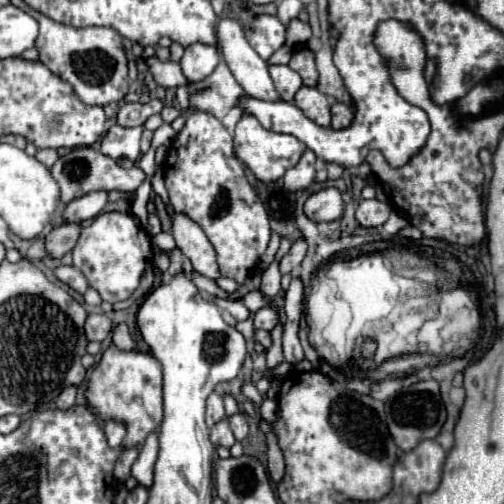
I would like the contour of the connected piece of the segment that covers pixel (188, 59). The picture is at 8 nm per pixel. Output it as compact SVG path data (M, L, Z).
M193 43L185 49L185 55L181 59L181 69L187 81L199 83L213 73L217 63L219 63L219 51L215 45Z

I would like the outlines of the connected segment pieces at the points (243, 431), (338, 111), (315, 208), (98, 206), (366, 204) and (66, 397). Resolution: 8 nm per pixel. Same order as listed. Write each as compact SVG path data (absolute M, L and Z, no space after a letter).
M237 413L237 415L229 417L229 425L231 425L231 429L233 429L237 441L243 441L243 439L247 437L249 425L247 425L247 417L245 417L243 413Z
M335 103L331 107L331 115L333 115L333 119L331 119L333 129L349 127L351 121L353 121L353 109L349 105L345 105L345 103Z
M327 187L321 189L317 193L313 193L307 201L305 201L305 215L319 223L319 221L335 221L343 215L343 199L341 199L341 191L335 187Z
M93 191L87 193L85 197L73 199L71 203L67 203L65 209L65 219L67 221L89 221L93 217L97 217L103 207L109 203L109 193L107 191Z
M363 199L355 211L357 221L363 227L375 227L375 225L383 225L391 215L391 207L385 201L379 199Z
M65 387L63 391L61 391L61 395L57 397L57 409L69 409L69 407L73 407L73 403L75 403L75 395L77 395L77 389L75 387Z

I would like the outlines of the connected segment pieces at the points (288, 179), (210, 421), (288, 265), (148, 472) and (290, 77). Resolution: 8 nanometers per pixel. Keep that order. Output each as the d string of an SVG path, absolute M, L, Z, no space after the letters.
M305 149L299 163L285 173L285 177L283 177L285 189L299 191L299 189L309 187L315 181L315 167L313 165L317 165L317 157L311 149Z
M215 389L209 397L207 397L207 413L205 413L205 421L209 427L213 427L217 421L221 421L221 417L225 417L225 409L223 409L223 393L219 389Z
M301 237L301 239L293 241L289 253L281 259L281 273L291 273L295 267L299 267L301 261L303 261L303 257L305 257L305 253L307 253L305 239Z
M155 429L147 437L147 441L141 447L141 453L139 453L139 457L137 457L137 461L133 463L133 469L131 469L131 475L145 489L151 489L151 485L153 485L153 465L155 465L155 459L157 459L157 437L159 437L159 429Z
M269 65L269 75L283 101L293 101L295 91L303 85L301 77L289 65Z

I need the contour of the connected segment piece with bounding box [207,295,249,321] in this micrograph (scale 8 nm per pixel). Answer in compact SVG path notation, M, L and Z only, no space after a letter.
M207 295L207 299L215 305L219 305L221 309L227 309L237 321L245 321L249 317L249 309L243 303L231 303L227 299L219 299L219 297L213 297L213 295Z

